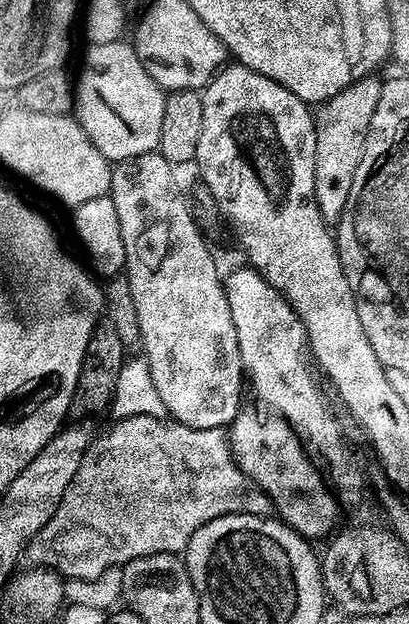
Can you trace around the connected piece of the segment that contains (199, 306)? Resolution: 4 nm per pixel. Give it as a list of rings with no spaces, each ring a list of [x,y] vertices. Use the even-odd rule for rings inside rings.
[[[146,153],[114,166],[109,195],[117,207],[125,235],[125,280],[131,284],[133,301],[137,303],[141,353],[153,375],[157,395],[161,395],[161,403],[165,403],[168,414],[180,425],[226,430],[239,414],[243,389],[245,393],[237,327],[233,327],[233,311],[229,311],[224,278],[221,273],[219,277],[215,257],[191,214],[183,173],[180,166],[169,163],[162,153]]]

